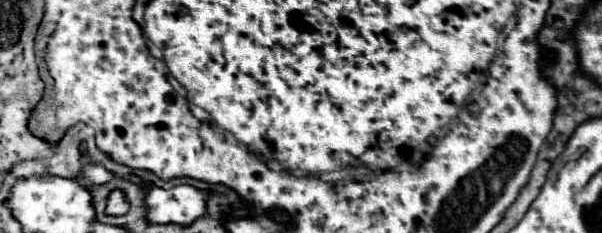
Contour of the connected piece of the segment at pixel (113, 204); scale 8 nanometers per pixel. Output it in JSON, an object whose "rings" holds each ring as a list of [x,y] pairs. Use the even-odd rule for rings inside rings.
{"rings":[[[121,191],[111,193],[105,213],[107,213],[107,215],[125,215],[125,213],[127,213],[127,209],[129,209],[129,205],[127,205],[127,201],[125,201],[123,193],[121,193]]]}

